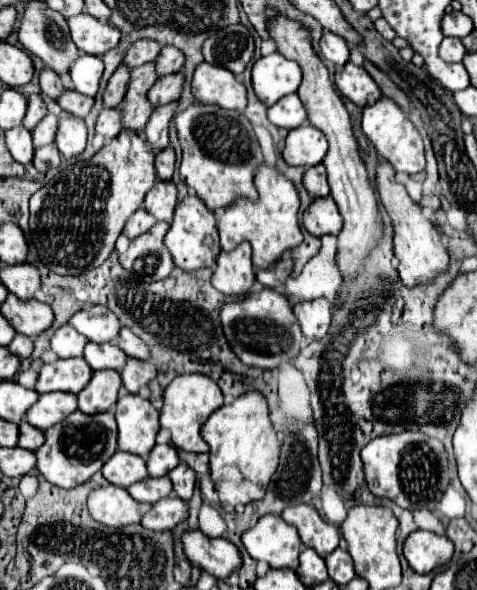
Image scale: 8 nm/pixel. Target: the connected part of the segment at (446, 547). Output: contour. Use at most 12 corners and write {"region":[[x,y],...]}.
{"region":[[420,529],[406,537],[402,553],[416,573],[450,561],[454,545]]}

